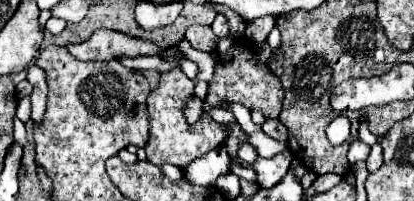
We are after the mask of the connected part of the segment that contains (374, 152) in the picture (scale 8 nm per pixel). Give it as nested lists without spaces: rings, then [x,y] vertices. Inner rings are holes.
[[[375,144],[375,146],[371,146],[371,154],[367,158],[367,168],[369,168],[369,172],[377,172],[381,168],[381,164],[383,164],[383,148],[381,148],[381,144]]]

